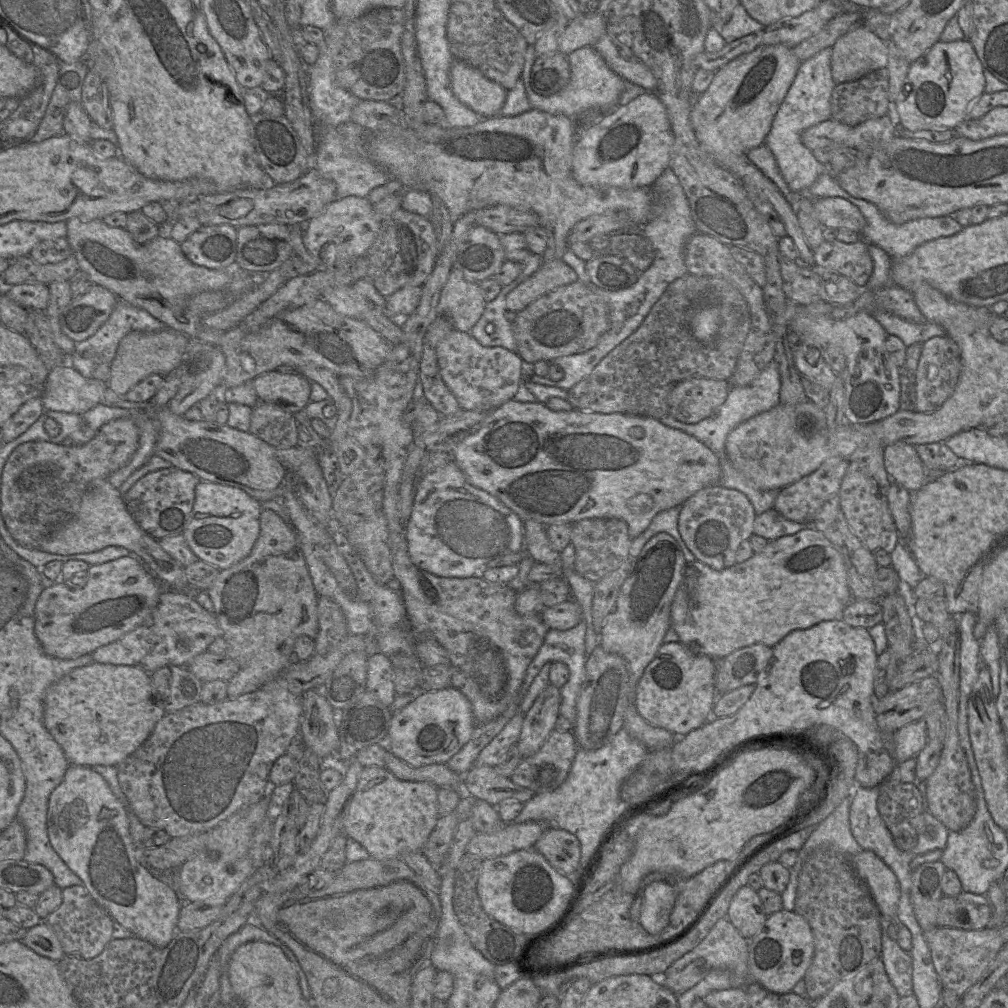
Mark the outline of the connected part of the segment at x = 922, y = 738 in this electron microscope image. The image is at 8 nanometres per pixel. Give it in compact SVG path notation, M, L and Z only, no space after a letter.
M924 719L909 723L891 735L891 754L896 764L915 757L927 744L927 725Z

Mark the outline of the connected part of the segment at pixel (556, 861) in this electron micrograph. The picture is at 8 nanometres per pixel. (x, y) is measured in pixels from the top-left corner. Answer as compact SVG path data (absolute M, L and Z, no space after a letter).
M546 828L533 849L545 857L549 864L564 875L574 875L581 859L578 838L558 828Z

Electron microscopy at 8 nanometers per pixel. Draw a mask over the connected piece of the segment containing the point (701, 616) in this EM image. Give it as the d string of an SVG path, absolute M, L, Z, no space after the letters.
M810 527L794 535L769 541L762 552L723 570L715 570L697 560L686 563L672 603L670 626L677 633L679 642L693 653L723 659L753 644L761 643L773 648L794 630L807 629L822 621L841 619L842 612L851 600L842 555L823 533Z

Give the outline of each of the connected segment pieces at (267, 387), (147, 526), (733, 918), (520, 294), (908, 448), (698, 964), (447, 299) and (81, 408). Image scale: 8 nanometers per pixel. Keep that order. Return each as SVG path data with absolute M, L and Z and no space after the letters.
M275 369L252 380L258 401L273 403L287 412L302 411L310 402L311 381L290 369Z
M170 466L148 473L123 497L128 511L140 528L160 540L183 532L193 508L195 488L200 481L196 475Z
M748 884L733 897L727 918L746 939L753 938L765 925L768 915L758 892Z
M561 258L543 263L534 274L508 294L506 309L519 312L543 294L576 281L577 273Z
M898 442L883 448L885 469L892 482L916 492L928 481L928 471L915 446Z
M698 958L676 973L653 974L651 977L678 995L694 987L710 970L707 962Z
M453 267L441 290L438 315L446 317L455 330L469 332L483 314L486 303L479 283Z
M57 366L49 371L40 399L45 411L82 414L102 402L106 389L106 383L98 379L86 378L71 366Z

